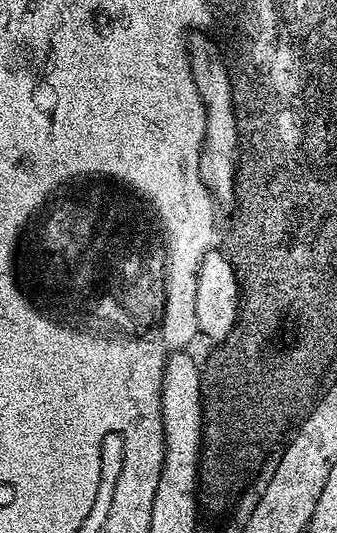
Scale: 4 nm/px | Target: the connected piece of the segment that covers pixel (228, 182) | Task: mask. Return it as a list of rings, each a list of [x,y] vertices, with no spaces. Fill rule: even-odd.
[[[199,40],[190,45],[189,55],[191,69],[194,74],[197,88],[207,110],[207,139],[203,142],[201,154],[201,178],[206,182],[207,188],[220,200],[230,200],[235,195],[237,183],[237,165],[240,163],[239,148],[241,152],[241,137],[237,123],[237,105],[232,93],[232,78],[225,63],[224,57],[219,57],[221,48],[211,40]]]

